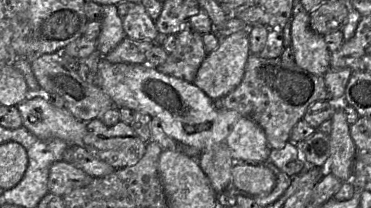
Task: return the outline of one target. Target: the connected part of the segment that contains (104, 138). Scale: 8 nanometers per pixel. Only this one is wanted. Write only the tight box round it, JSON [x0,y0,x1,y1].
[83,119,146,169]

